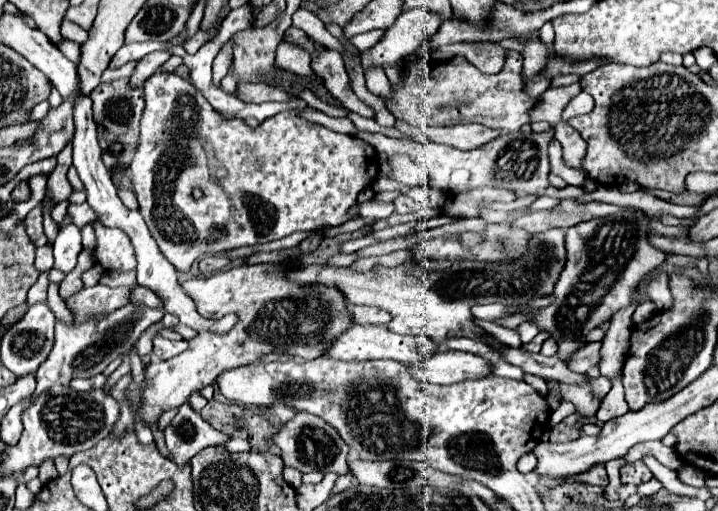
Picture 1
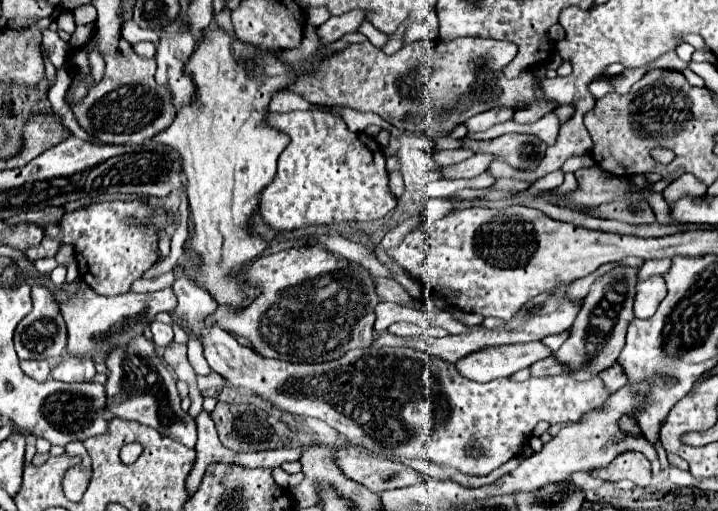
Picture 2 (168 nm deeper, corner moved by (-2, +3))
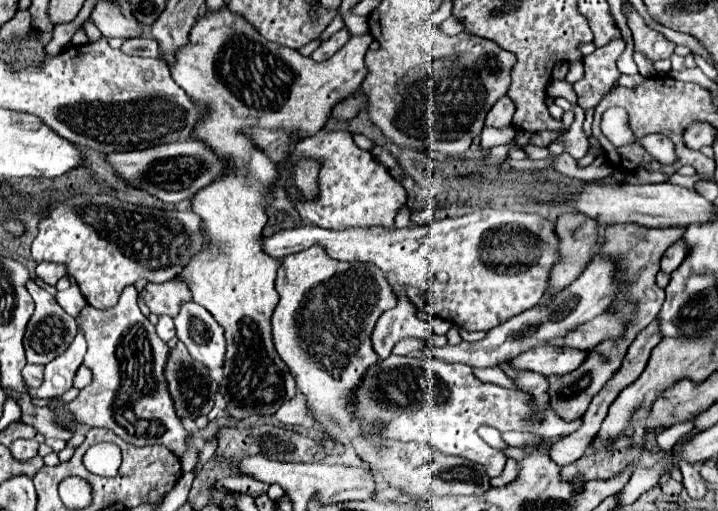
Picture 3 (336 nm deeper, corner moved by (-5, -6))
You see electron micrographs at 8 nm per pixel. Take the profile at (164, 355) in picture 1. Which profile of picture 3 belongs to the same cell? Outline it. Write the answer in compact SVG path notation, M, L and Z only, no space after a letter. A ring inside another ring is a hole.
M159 316L157 334L159 334L159 338L163 338L165 342L169 342L169 340L175 336L175 326L173 326L173 318L171 318L171 316Z

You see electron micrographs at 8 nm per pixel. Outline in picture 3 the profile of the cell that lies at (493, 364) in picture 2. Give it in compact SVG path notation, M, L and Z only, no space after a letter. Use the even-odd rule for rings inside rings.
M543 344L543 348L531 348L531 352L523 352L523 356L517 356L511 364L515 368L527 368L543 376L553 376L553 374L559 376L579 368L583 360L587 360L587 352L583 350Z

